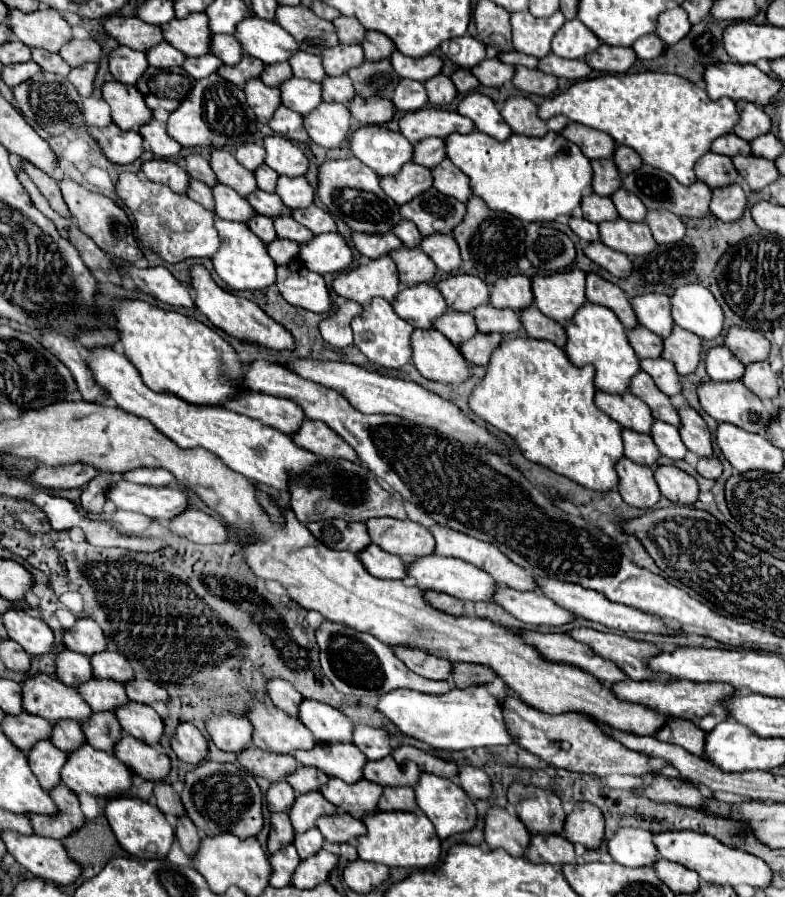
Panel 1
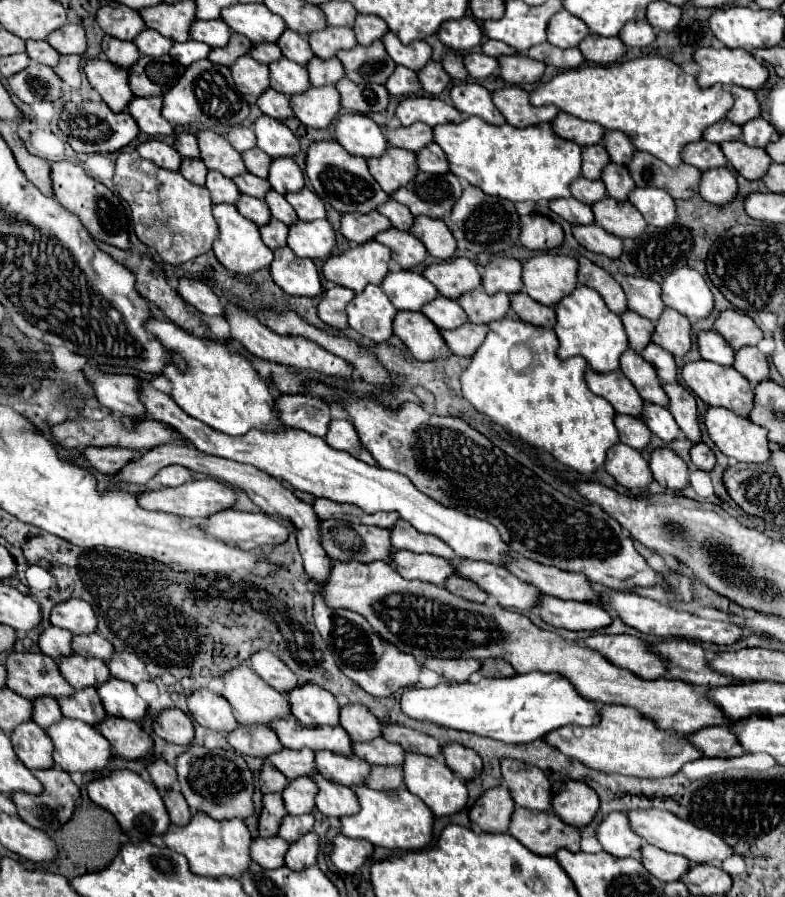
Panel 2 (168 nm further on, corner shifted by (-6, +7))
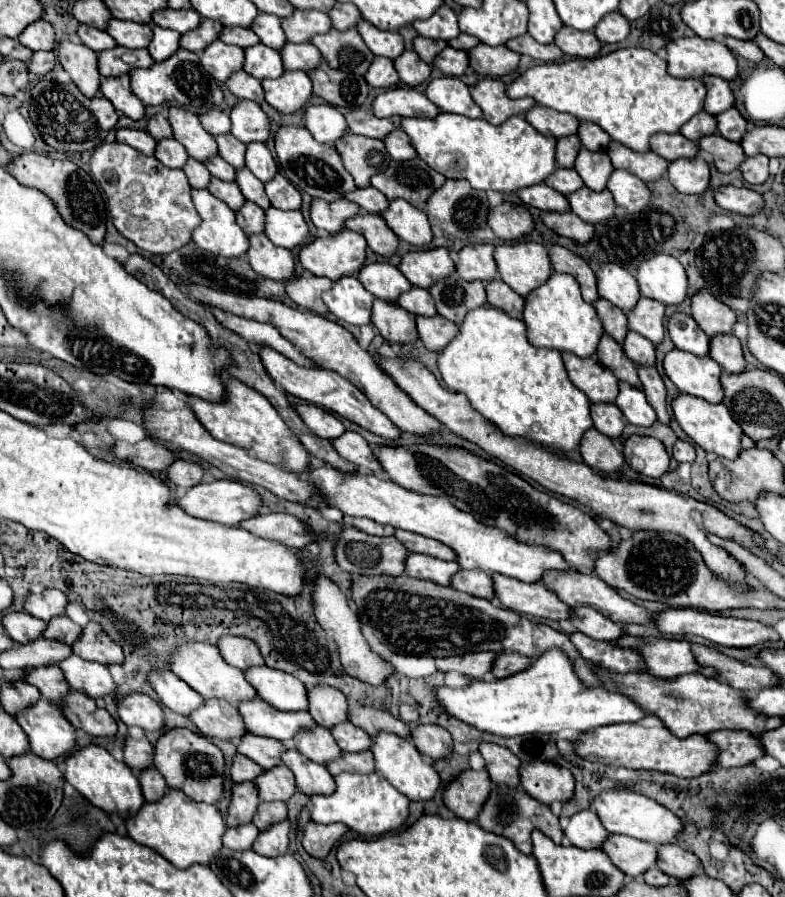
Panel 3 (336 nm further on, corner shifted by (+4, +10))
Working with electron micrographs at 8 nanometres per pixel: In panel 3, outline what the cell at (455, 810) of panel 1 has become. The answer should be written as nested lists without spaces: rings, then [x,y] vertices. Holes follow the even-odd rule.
[[[379,733],[373,739],[371,751],[377,761],[377,773],[381,777],[385,777],[399,793],[403,793],[411,801],[423,801],[423,803],[431,801],[435,797],[435,793],[441,789],[439,773],[433,769],[431,761],[425,759],[409,739],[397,737],[393,733]]]

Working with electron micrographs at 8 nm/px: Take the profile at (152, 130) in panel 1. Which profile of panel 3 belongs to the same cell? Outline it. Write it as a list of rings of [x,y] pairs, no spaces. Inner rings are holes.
[[[113,77],[113,79],[101,79],[101,93],[115,105],[119,113],[133,121],[141,121],[145,117],[145,105],[135,97],[129,85],[129,77]]]

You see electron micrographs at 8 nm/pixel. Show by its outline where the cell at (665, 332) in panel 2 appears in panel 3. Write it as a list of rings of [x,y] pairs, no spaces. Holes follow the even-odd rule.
[[[641,299],[635,309],[627,313],[629,329],[649,339],[653,345],[663,343],[665,337],[665,305],[651,299]]]

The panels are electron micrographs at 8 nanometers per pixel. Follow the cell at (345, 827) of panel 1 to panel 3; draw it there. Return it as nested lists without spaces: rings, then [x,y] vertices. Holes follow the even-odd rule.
[[[289,745],[289,751],[281,755],[281,761],[293,771],[301,793],[305,793],[309,797],[335,793],[335,779],[327,771],[327,767],[309,761],[293,745]]]

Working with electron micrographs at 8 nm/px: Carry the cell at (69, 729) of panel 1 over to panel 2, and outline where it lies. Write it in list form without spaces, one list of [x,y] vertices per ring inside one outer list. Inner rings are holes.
[[[39,696],[39,700],[33,700],[33,722],[39,724],[43,730],[47,730],[59,718],[61,710],[55,700],[51,700],[49,696]]]

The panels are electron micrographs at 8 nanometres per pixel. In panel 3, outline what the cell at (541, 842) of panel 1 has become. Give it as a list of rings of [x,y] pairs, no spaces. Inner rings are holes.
[[[493,785],[491,795],[489,795],[487,803],[483,805],[479,817],[477,817],[477,823],[491,833],[497,833],[497,835],[511,839],[517,845],[517,849],[527,853],[527,855],[531,855],[531,851],[533,851],[533,843],[531,843],[533,829],[539,829],[543,835],[553,839],[553,843],[557,843],[557,845],[561,845],[561,841],[565,837],[563,829],[559,825],[559,817],[553,815],[553,811],[547,805],[541,805],[533,797],[529,797],[525,791],[521,791],[521,787],[501,789],[501,787]]]

